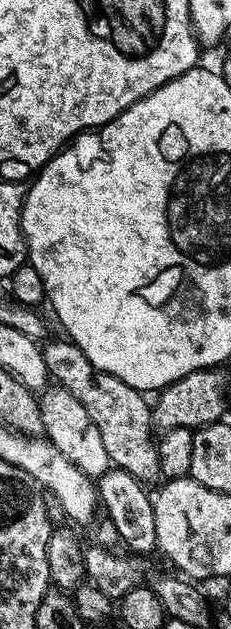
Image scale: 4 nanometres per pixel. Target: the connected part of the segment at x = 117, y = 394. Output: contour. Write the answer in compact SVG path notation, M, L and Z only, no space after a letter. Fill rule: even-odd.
M61 338L55 343L47 342L42 347L44 365L53 382L59 387L66 387L68 393L72 393L72 397L76 397L76 401L88 409L88 417L92 417L92 421L96 421L96 429L100 429L100 437L104 441L104 449L108 449L111 464L132 473L132 477L136 477L143 485L150 485L154 478L159 478L160 472L158 444L152 430L152 407L147 396L132 385L120 381L120 377L112 377L96 369L96 365L84 357L76 344L71 343L69 338Z

